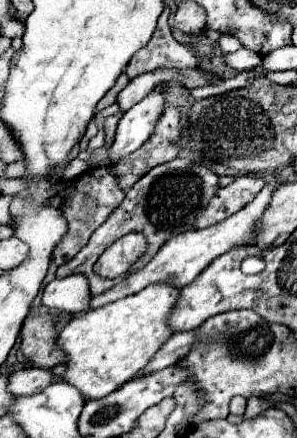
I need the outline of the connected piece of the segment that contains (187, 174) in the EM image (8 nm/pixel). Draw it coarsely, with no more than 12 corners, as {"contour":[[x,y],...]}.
{"contour":[[177,157],[153,167],[57,277],[81,273],[91,297],[117,279],[93,265],[131,231],[149,249],[193,229],[219,189],[219,175]]}

